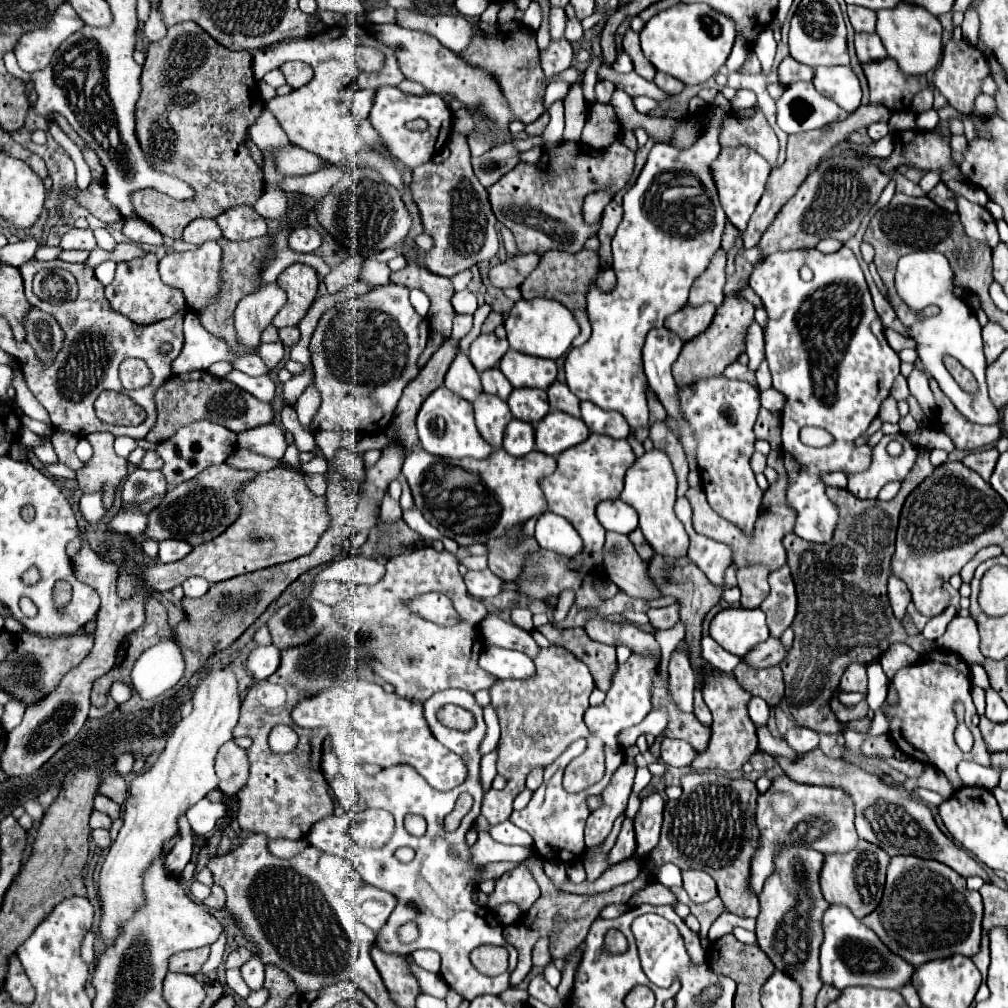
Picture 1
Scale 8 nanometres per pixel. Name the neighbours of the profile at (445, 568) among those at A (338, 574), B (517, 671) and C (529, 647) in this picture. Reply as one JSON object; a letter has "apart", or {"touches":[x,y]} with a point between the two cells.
{"A":{"touches":[383,574]},"B":{"touches":[482,667]},"C":{"touches":[480,630]}}

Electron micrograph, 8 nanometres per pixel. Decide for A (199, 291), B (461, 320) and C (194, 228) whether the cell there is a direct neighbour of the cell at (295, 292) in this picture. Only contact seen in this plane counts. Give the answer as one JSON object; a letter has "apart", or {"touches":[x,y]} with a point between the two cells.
{"A":"apart","B":"apart","C":"apart"}

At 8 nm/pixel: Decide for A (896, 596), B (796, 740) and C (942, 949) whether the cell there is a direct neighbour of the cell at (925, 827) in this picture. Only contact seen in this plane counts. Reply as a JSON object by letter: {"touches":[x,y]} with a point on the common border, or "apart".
{"A":"apart","B":{"touches":[808,751]},"C":{"touches":[932,859]}}

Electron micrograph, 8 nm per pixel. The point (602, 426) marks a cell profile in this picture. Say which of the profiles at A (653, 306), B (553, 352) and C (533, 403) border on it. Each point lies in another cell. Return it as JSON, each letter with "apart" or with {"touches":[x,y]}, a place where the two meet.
{"A":{"touches":[609,410]},"B":"apart","C":"apart"}

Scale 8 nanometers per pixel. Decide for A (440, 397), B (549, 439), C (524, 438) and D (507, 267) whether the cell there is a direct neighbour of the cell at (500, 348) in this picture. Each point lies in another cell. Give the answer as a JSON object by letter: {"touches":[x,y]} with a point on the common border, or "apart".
{"A":"apart","B":"apart","C":"apart","D":"apart"}

